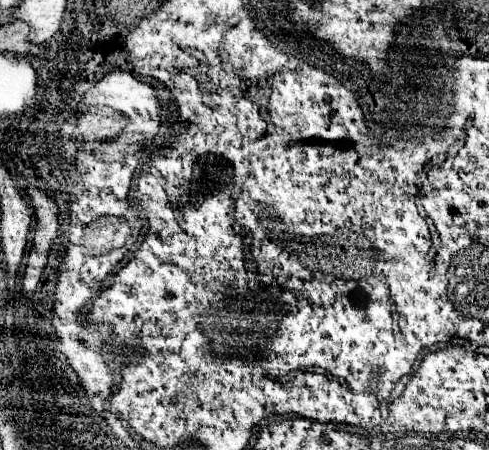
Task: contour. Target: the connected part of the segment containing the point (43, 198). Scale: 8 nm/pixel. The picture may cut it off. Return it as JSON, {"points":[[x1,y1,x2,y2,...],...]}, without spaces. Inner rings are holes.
{"points":[[30,187,28,195,34,203,36,209,36,227,34,227,34,241,32,241,32,251,28,255,28,263,26,263,26,271,23,276,22,292,24,295,34,293,36,285,40,283,42,277,42,267,46,267,50,249,54,239,58,237,58,205,56,201,46,195,40,189]]}

